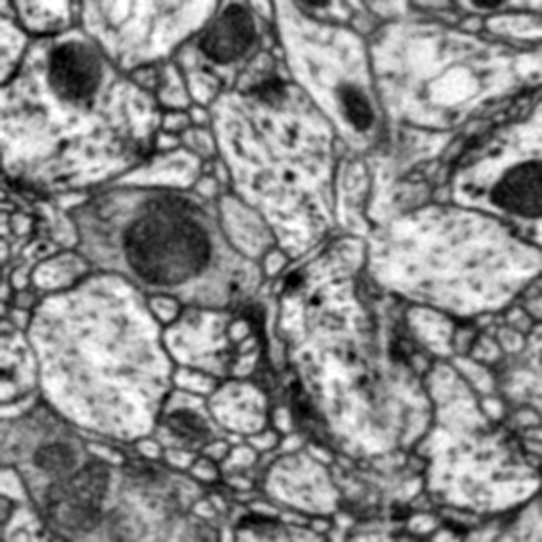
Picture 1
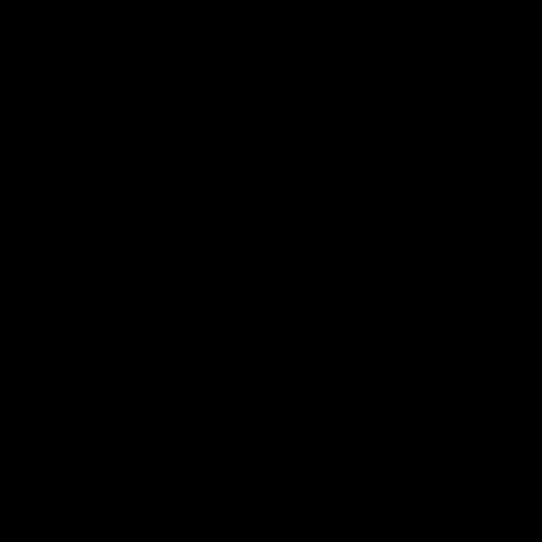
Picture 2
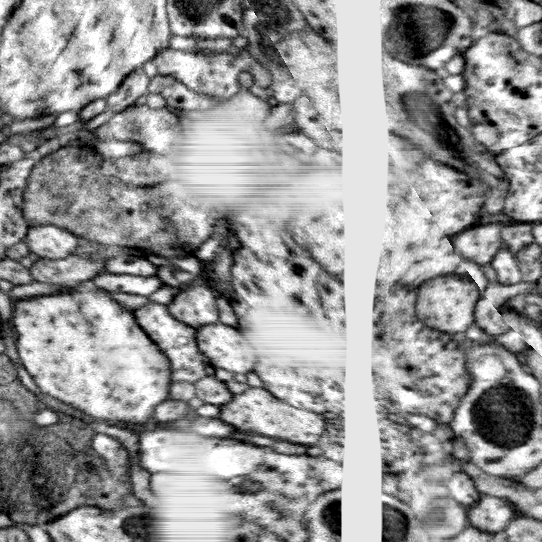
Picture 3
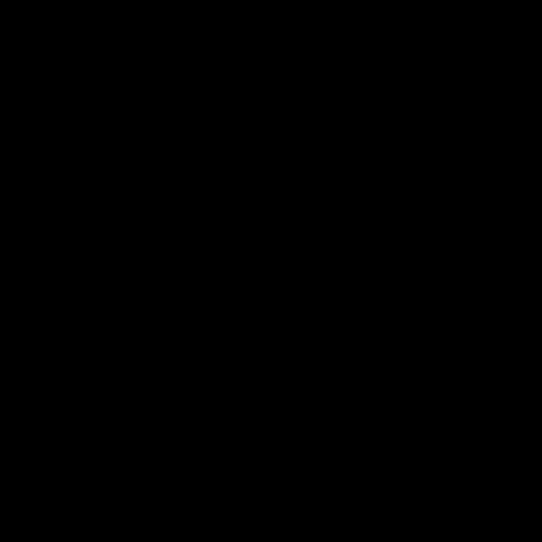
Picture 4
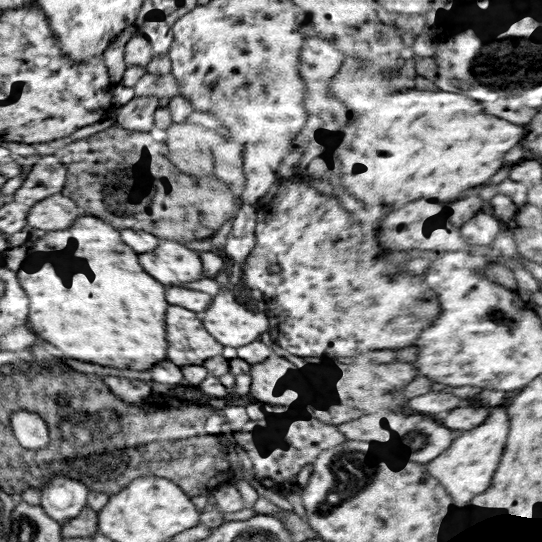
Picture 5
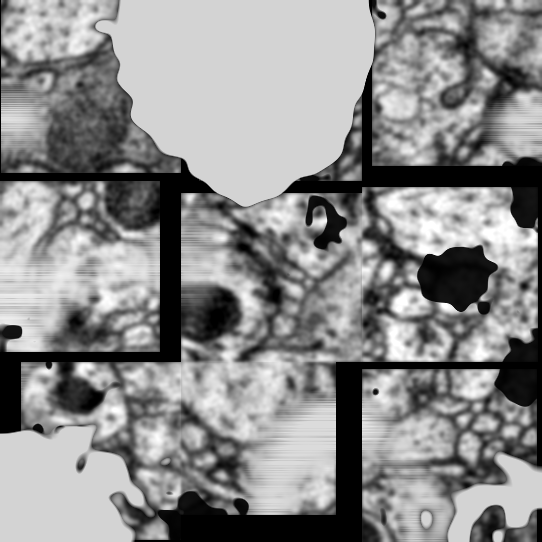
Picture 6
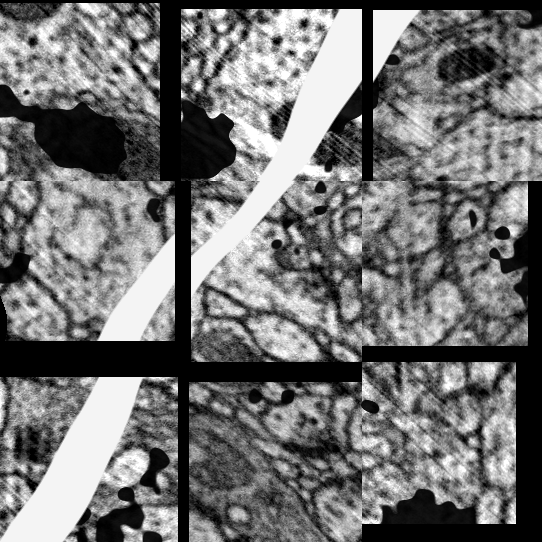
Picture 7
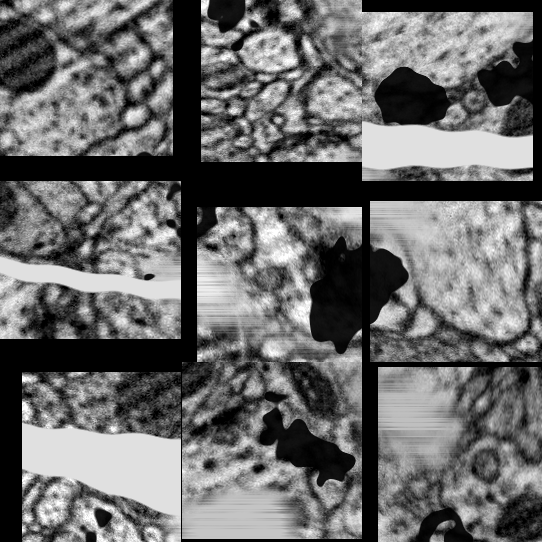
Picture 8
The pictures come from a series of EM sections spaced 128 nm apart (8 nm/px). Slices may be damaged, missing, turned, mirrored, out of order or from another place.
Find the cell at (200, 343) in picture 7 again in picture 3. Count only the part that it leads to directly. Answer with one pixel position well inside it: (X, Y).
(173, 337)

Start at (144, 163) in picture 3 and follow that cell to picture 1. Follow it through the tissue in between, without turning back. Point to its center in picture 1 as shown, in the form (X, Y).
(246, 228)

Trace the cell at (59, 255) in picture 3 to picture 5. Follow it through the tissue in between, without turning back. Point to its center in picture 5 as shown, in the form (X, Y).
(53, 214)

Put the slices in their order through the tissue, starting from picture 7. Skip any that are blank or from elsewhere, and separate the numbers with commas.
7, 8, 1, 5, 6, 3

